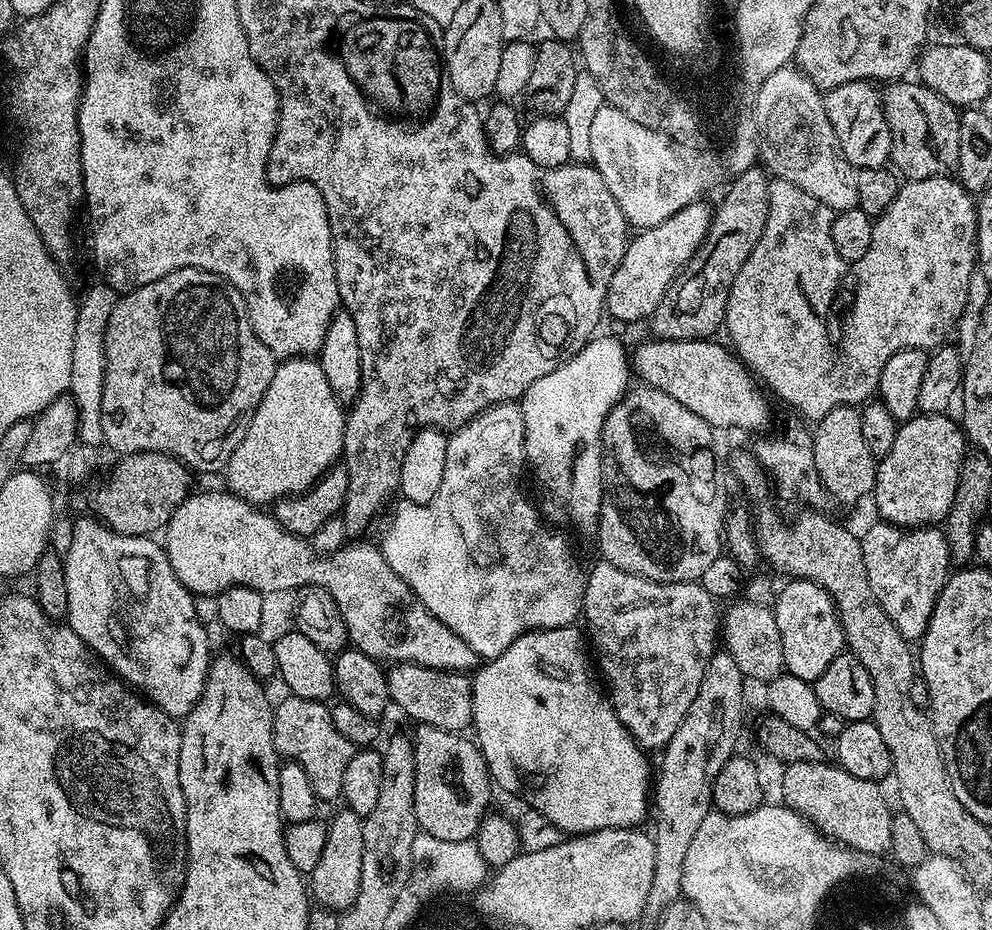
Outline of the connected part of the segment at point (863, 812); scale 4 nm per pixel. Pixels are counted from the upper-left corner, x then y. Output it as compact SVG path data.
M794 762L784 764L782 770L780 792L784 795L783 803L815 825L825 837L848 850L865 852L873 858L879 858L891 849L894 812L888 809L877 781L854 778L854 774L832 762Z

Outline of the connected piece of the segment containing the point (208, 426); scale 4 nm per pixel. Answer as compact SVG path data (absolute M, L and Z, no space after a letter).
M179 268L167 272L149 284L133 288L117 299L114 310L110 314L110 322L106 326L104 339L106 354L106 374L102 386L102 434L104 444L112 447L116 454L131 454L133 452L164 452L175 456L177 460L187 464L189 469L200 472L216 472L225 467L230 454L242 442L250 422L254 418L254 410L262 402L266 390L270 386L270 378L274 378L278 358L254 334L252 323L248 317L248 307L244 304L244 296L233 284L228 284L213 272L203 272L197 268Z

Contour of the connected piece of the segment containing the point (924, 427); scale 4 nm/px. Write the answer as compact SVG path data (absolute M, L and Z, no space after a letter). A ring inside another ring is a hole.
M917 414L897 427L894 446L890 446L885 456L879 457L876 465L874 497L881 521L897 524L899 528L927 528L939 525L951 510L960 467L966 459L966 437L961 425L950 417L948 414Z

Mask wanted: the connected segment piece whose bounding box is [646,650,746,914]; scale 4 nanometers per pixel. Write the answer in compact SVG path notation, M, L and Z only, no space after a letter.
M717 650L714 655L710 658L710 662L706 666L706 674L702 674L702 686L698 686L698 695L694 698L694 702L690 702L690 710L686 710L686 714L682 718L682 726L678 726L678 730L674 730L674 734L670 738L670 742L667 744L666 747L662 750L662 755L664 756L660 760L660 773L655 773L654 776L654 791L651 793L650 796L650 804L651 807L654 809L654 816L656 812L656 832L654 831L654 835L652 836L652 841L654 842L654 882L650 882L650 894L646 898L646 909L649 913L653 912L653 914L659 914L664 911L664 907L667 904L672 903L673 900L681 899L682 893L680 890L680 887L682 886L682 865L684 865L684 862L686 860L686 853L690 850L690 842L694 842L694 834L698 834L698 826L702 826L703 820L708 817L709 812L713 811L714 805L712 803L712 791L714 790L714 778L718 778L718 770L722 770L722 766L726 766L726 762L734 755L734 753L737 751L736 748L736 739L740 736L740 730L744 726L744 684L746 685L746 678L742 674L742 670L738 670L738 662L734 662L734 658L730 656L730 654L727 652L727 650Z

